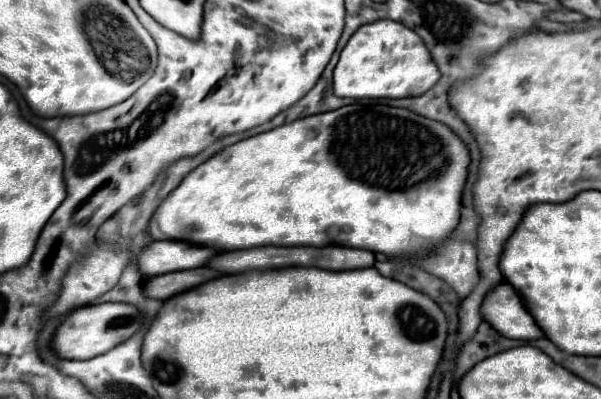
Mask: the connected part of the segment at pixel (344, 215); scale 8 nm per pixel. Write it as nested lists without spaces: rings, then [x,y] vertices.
[[[346,105],[334,111],[310,115],[296,119],[292,123],[284,123],[276,129],[270,129],[266,133],[252,135],[248,139],[242,139],[230,147],[224,147],[216,155],[212,155],[208,161],[198,165],[190,175],[182,179],[182,183],[170,191],[150,217],[150,227],[146,233],[154,241],[184,241],[194,243],[202,247],[214,247],[216,251],[234,251],[234,249],[250,249],[250,247],[262,247],[262,245],[280,245],[280,247],[292,247],[292,245],[312,245],[312,247],[324,247],[324,245],[344,245],[344,247],[358,247],[368,249],[372,253],[384,253],[388,257],[420,257],[436,247],[436,243],[442,243],[454,231],[460,219],[460,197],[462,187],[466,181],[468,171],[468,149],[466,145],[442,123],[420,117],[408,109],[396,109],[388,105]]]

